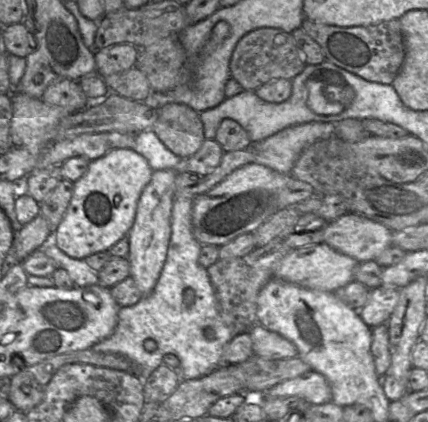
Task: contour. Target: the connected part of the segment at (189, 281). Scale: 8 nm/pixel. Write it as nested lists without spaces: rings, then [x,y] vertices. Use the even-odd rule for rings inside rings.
[[[176,197],[171,212],[171,237],[166,260],[157,283],[148,295],[143,296],[136,304],[120,307],[117,325],[111,335],[92,346],[92,349],[101,353],[119,354],[128,358],[138,366],[138,376],[148,378],[161,364],[163,356],[167,353],[176,355],[180,360],[179,375],[181,379],[197,379],[210,374],[217,368],[225,366],[222,361],[224,346],[237,334],[223,322],[218,311],[215,289],[210,281],[207,269],[199,263],[202,244],[196,240],[192,231],[192,204],[191,197]],[[210,327],[215,331],[215,338],[209,340],[204,335],[204,330]],[[152,339],[156,349],[147,351],[144,342]]]

